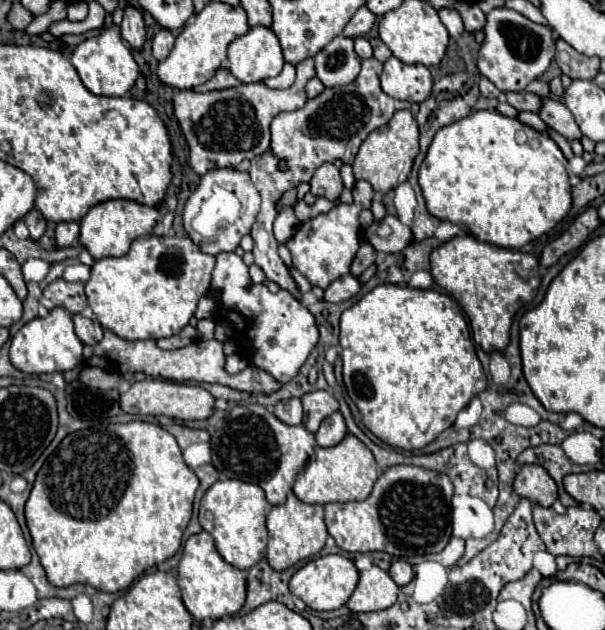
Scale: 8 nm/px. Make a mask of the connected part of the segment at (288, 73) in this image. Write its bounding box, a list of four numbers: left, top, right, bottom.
[265,63,295,89]

